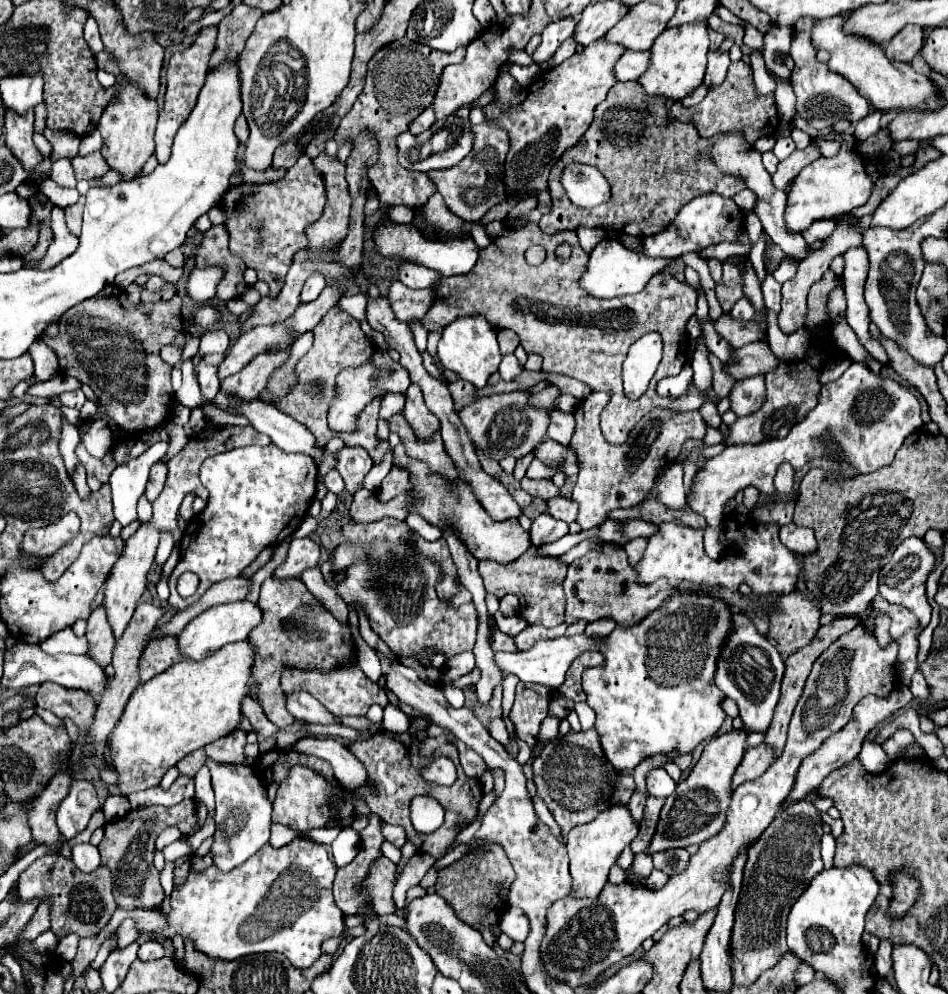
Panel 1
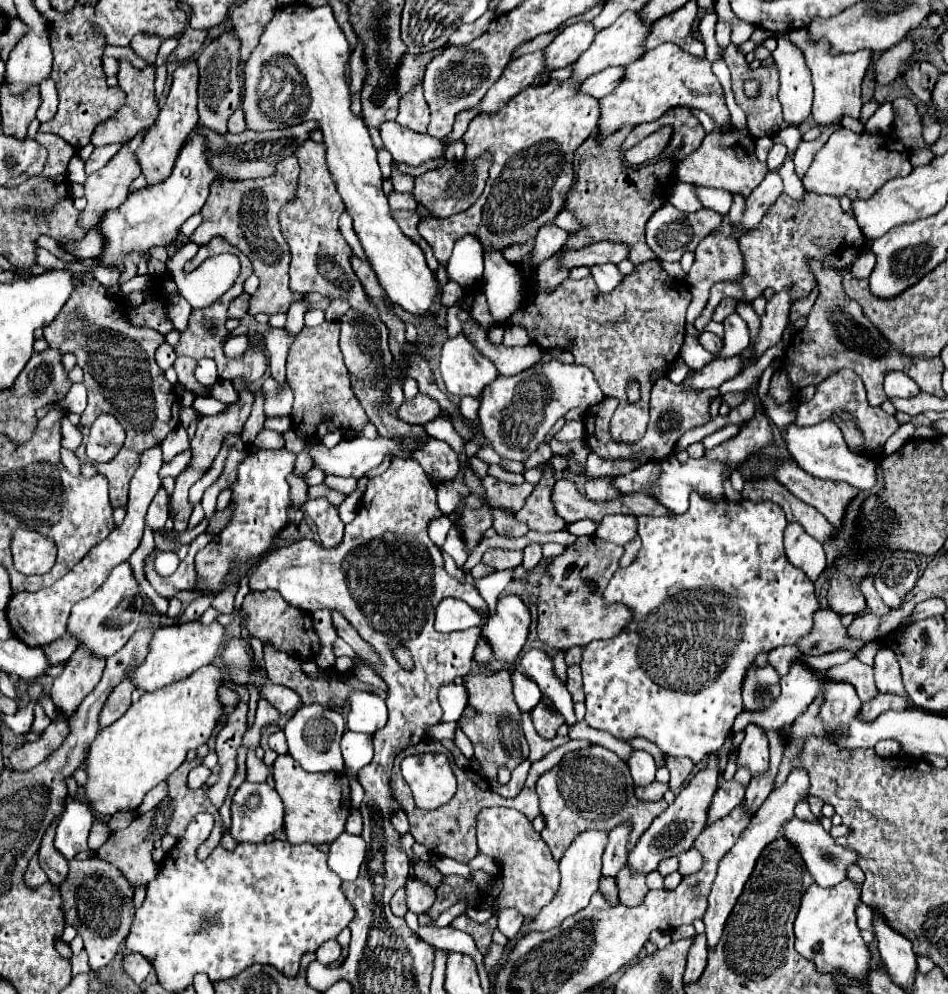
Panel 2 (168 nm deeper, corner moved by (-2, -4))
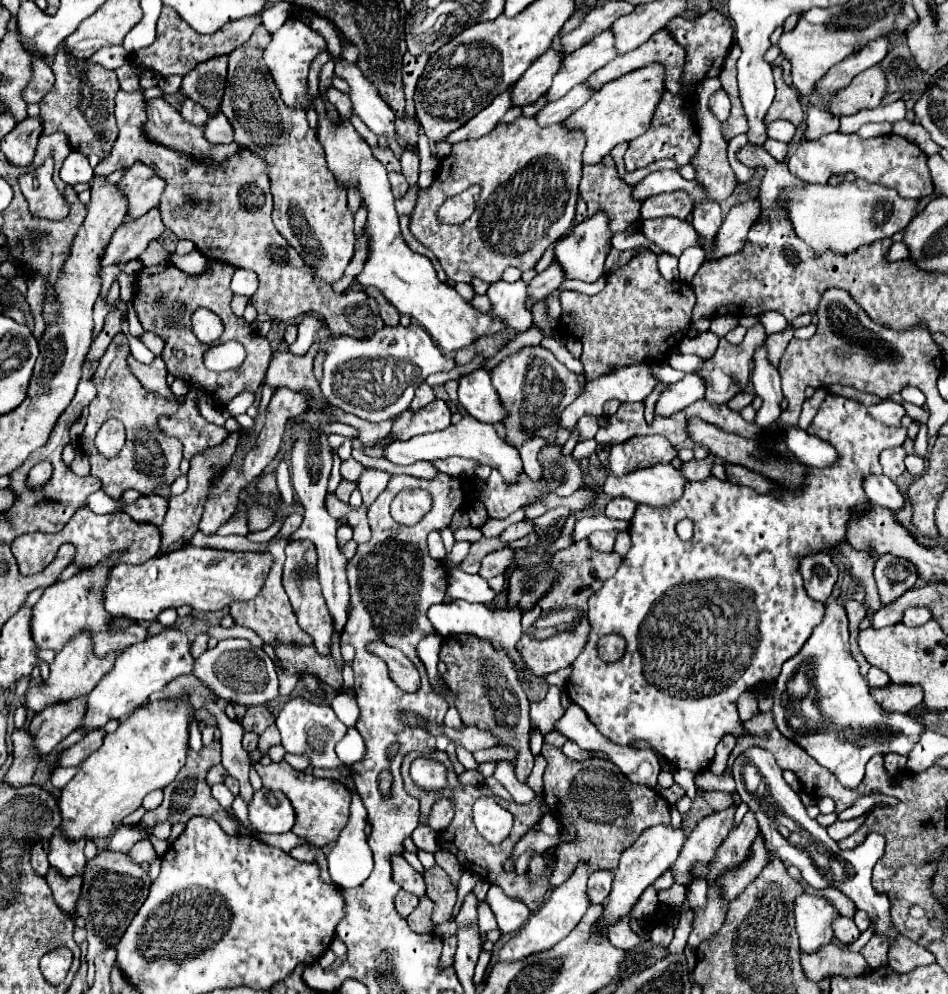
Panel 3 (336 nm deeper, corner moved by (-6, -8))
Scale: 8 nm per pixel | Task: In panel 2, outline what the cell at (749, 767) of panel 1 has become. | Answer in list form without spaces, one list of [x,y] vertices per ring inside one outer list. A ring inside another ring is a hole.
[[[720,780],[720,786],[716,790],[716,796],[712,798],[712,804],[708,808],[708,820],[706,828],[712,826],[716,820],[728,816],[740,800],[744,800],[744,786],[740,786],[736,780]]]

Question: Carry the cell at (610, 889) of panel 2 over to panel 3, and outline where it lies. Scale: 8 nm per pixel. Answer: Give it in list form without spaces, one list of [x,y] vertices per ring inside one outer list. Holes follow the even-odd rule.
[[[627,916],[608,927],[608,938],[617,948],[630,950],[642,942],[641,937],[630,928],[630,920],[631,918]]]

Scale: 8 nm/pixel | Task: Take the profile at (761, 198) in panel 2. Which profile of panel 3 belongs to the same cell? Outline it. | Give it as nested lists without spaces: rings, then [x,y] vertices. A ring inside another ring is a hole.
[[[748,198],[746,202],[732,206],[718,230],[714,252],[706,256],[706,260],[708,258],[718,260],[722,256],[740,252],[740,248],[744,246],[744,236],[748,234],[748,228],[752,228],[752,224],[758,220],[758,216],[760,216],[760,198]]]

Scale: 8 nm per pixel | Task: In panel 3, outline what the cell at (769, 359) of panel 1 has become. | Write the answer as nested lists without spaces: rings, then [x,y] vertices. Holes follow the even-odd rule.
[[[686,374],[680,382],[672,384],[670,388],[666,388],[658,402],[656,402],[656,414],[662,416],[672,416],[678,410],[684,410],[686,406],[694,404],[696,400],[704,398],[704,380],[700,380],[700,376],[694,374]]]

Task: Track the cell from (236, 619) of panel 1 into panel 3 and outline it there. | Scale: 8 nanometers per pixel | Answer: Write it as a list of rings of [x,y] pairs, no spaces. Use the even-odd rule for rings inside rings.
[[[164,628],[156,636],[148,636],[148,640],[134,644],[132,648],[126,648],[118,658],[114,668],[96,684],[96,688],[88,696],[88,712],[82,722],[86,730],[104,726],[110,718],[124,718],[138,706],[142,706],[150,694],[166,690],[166,686],[178,678],[192,674],[194,668],[194,656],[190,652],[190,638],[176,630],[176,628]]]

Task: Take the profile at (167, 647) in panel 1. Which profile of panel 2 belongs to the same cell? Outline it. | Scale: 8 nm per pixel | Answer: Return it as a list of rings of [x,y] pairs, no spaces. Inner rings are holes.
[[[124,680],[122,684],[118,684],[112,694],[108,696],[102,712],[100,712],[100,726],[106,728],[112,722],[116,722],[126,710],[128,710],[128,696],[132,694],[132,684],[128,684],[128,680]]]

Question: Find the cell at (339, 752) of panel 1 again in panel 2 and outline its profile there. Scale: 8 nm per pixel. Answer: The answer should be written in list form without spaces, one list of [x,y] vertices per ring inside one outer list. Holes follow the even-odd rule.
[[[398,810],[398,812],[392,816],[392,824],[394,824],[394,828],[396,828],[400,834],[408,834],[408,832],[410,832],[410,824],[408,824],[408,818],[406,818],[404,810]]]

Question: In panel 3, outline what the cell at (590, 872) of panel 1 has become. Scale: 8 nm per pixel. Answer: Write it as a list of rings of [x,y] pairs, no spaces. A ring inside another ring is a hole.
[[[582,862],[574,868],[572,876],[556,886],[548,898],[548,902],[544,902],[526,922],[526,926],[522,926],[508,942],[506,946],[498,952],[496,960],[520,960],[524,956],[530,956],[530,954],[536,954],[536,952],[542,952],[542,950],[548,950],[552,948],[556,942],[560,942],[560,938],[568,936],[574,926],[578,924],[578,920],[584,916],[584,912],[588,910],[588,906],[592,904],[590,898],[588,898],[588,878],[590,878],[592,870],[588,866],[588,862]]]

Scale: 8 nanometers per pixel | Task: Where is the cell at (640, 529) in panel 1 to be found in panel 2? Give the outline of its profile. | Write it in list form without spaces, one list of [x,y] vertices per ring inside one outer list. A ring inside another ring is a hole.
[[[624,514],[604,516],[600,520],[596,536],[606,540],[606,542],[624,546],[626,542],[630,542],[636,536],[636,518],[634,516],[624,516]]]

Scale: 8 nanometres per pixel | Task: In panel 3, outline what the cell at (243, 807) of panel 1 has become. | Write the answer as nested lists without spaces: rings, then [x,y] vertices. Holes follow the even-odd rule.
[[[260,788],[248,804],[248,820],[258,834],[282,834],[294,826],[294,810],[282,792]]]

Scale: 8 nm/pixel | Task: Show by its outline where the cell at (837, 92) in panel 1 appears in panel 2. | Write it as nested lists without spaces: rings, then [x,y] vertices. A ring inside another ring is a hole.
[[[804,28],[794,30],[788,34],[788,38],[804,50],[808,68],[812,72],[812,84],[814,84],[814,104],[812,104],[812,116],[818,126],[828,126],[838,122],[842,116],[860,118],[860,90],[864,74],[872,60],[872,50],[860,50],[852,52],[852,56],[828,56],[824,48],[812,48],[812,44],[804,44]]]

